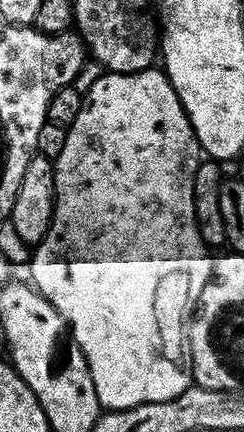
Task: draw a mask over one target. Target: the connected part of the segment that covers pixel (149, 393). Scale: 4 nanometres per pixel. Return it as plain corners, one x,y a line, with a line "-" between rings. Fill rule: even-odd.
149,68
147,70
139,70
133,74
113,74
106,72
98,80
94,80
93,86
90,87
90,92
84,95
84,103
78,112
78,116
68,127
68,135
66,136
66,145
62,148
62,156
58,156
54,160
56,167
56,215
52,218
52,227
50,232
46,232
46,236
41,240
40,245
35,247
32,258
32,278
30,277
31,285
35,286
45,300
47,300
52,307
64,318
64,325
68,327
72,341
76,343
84,358
88,362
90,368
90,376
94,380
94,388
98,392
98,400
101,407
105,411
109,410
129,410
138,404
146,404
147,402
157,402
158,400
170,400
174,396
178,396
178,392
186,392
186,388
193,385
194,379
192,376
192,351
190,349
189,339
186,337
186,327
190,321
190,315
196,308
196,301
202,296
202,288
206,288
208,279
212,277
212,268
214,265
214,258
209,247
205,246
202,236
198,232
198,224
194,216
194,176
196,175
196,168
202,161
202,151
200,148
200,141
194,136
194,128
190,124
188,114
182,108
182,104
178,100
178,92
174,92
174,88
170,84
167,74
160,68

